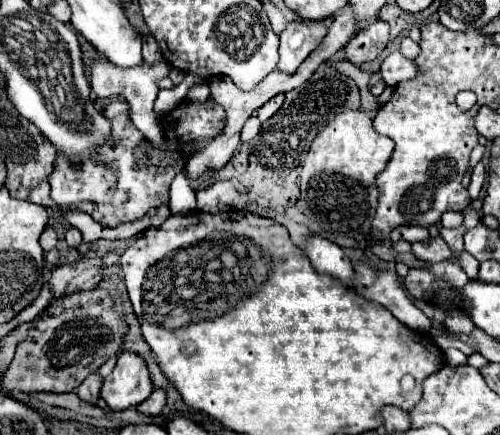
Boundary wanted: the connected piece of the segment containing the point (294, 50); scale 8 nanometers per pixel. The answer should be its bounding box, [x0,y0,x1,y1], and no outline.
[280,20,326,72]

